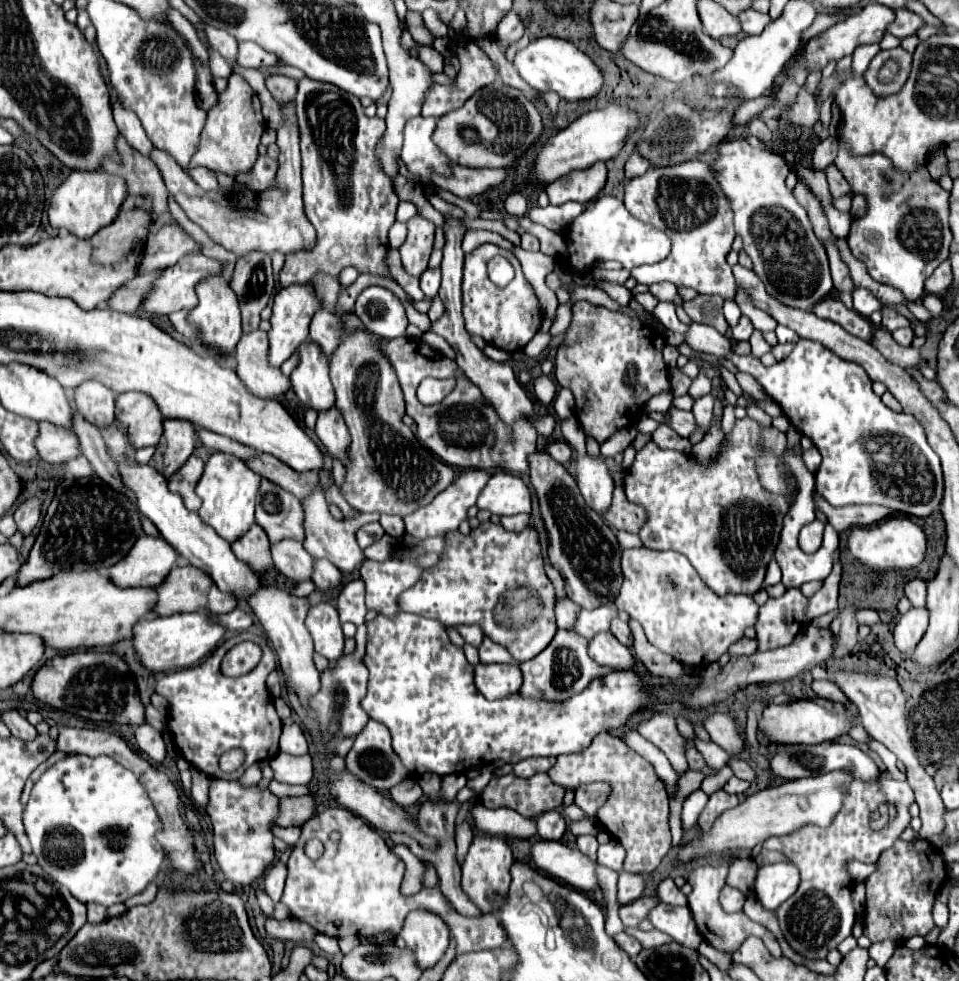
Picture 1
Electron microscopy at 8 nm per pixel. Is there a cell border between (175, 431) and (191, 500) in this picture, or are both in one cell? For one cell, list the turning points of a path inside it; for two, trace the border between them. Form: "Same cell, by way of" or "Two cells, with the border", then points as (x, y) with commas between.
Two cells, with the border (167, 479), (171, 475), (173, 475), (173, 473), (176, 473), (189, 460), (190, 456), (194, 455)

